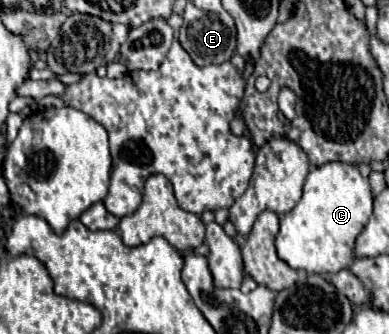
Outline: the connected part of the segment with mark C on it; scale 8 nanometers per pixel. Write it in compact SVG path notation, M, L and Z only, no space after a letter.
M332 162L320 168L312 168L304 182L302 198L280 220L280 232L275 238L276 252L280 260L284 260L294 270L324 274L327 281L331 282L336 272L350 268L354 240L370 216L370 184L356 166Z

